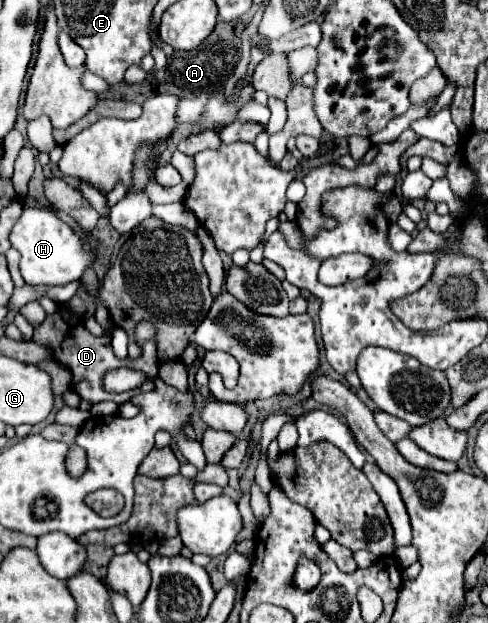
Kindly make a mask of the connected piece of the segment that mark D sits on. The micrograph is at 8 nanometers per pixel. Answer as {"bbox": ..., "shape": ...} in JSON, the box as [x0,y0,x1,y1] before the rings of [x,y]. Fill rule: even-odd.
{"bbox":[32,304,158,404],"shape":[[[58,304],[56,312],[54,314],[48,314],[46,320],[34,330],[34,336],[32,336],[32,342],[46,348],[52,358],[68,368],[72,372],[72,390],[86,402],[90,404],[96,404],[96,402],[102,402],[102,400],[112,400],[116,404],[122,404],[122,402],[128,402],[132,396],[140,394],[140,392],[150,392],[154,390],[154,382],[148,380],[144,382],[140,388],[134,388],[134,390],[128,390],[128,392],[122,392],[122,394],[108,394],[102,390],[102,376],[104,372],[112,370],[112,368],[120,368],[120,366],[128,366],[128,368],[136,368],[136,370],[142,370],[148,374],[148,378],[154,378],[156,376],[156,370],[158,370],[158,354],[156,354],[156,346],[152,344],[152,336],[154,336],[154,330],[150,332],[150,336],[146,338],[146,348],[142,352],[140,358],[132,360],[132,358],[116,358],[114,352],[112,352],[112,338],[108,334],[102,334],[102,336],[92,336],[86,326],[84,326],[84,318],[74,314],[68,304]]]}

